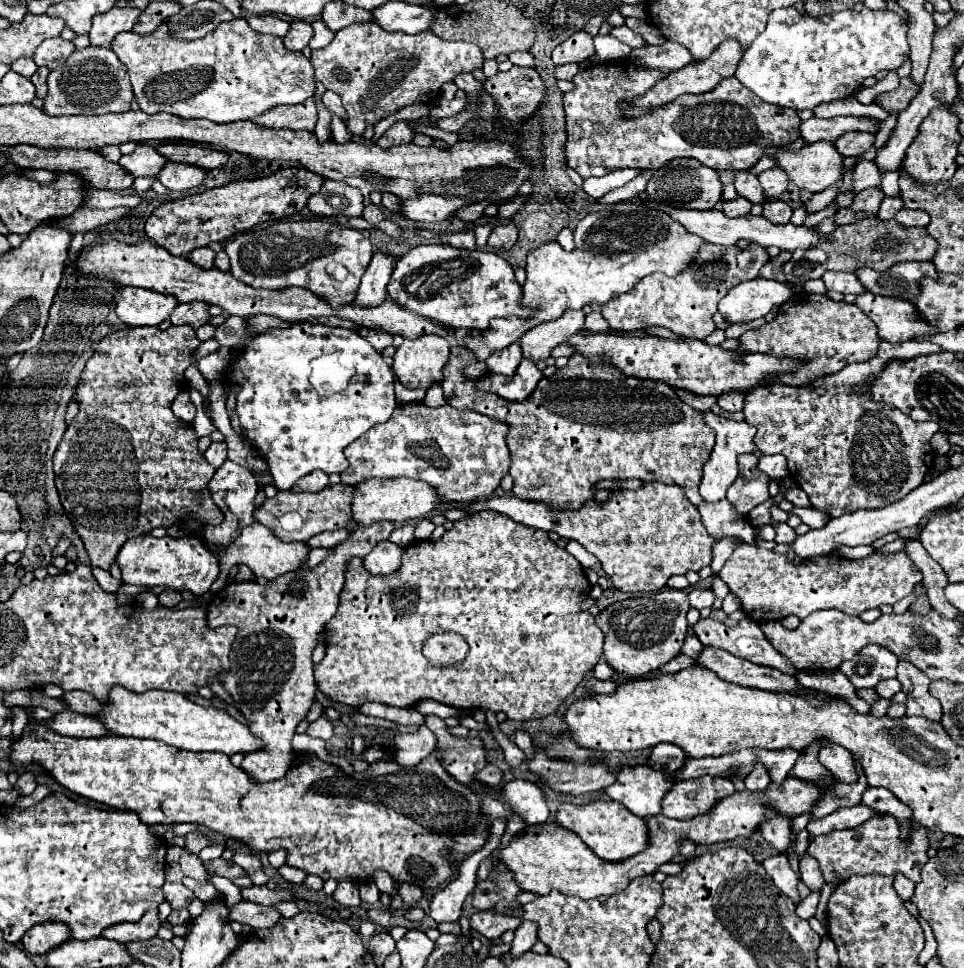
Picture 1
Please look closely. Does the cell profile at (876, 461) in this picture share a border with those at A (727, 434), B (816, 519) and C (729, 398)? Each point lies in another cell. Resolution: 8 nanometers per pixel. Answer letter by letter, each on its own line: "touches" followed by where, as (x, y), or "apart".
A: touches (755, 434)
B: touches (820, 510)
C: touches (743, 402)

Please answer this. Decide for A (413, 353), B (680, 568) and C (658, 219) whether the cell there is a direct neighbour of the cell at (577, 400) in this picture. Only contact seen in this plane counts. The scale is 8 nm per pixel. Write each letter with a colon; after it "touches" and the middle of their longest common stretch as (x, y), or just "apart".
A: touches (447, 362)
B: touches (690, 503)
C: touches (469, 351)

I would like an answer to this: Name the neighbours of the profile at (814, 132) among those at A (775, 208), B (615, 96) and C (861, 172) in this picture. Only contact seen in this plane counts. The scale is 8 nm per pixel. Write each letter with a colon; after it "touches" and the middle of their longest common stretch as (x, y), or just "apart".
A: apart
B: touches (799, 128)
C: apart

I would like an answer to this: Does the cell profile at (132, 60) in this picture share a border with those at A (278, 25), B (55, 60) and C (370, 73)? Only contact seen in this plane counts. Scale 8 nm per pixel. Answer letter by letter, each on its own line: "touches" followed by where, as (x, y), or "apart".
A: touches (261, 32)
B: apart
C: touches (313, 69)

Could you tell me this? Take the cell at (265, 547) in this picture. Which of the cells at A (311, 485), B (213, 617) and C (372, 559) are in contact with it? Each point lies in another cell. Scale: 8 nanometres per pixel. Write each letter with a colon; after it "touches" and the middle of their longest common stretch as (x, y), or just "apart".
A: apart
B: touches (284, 573)
C: apart

